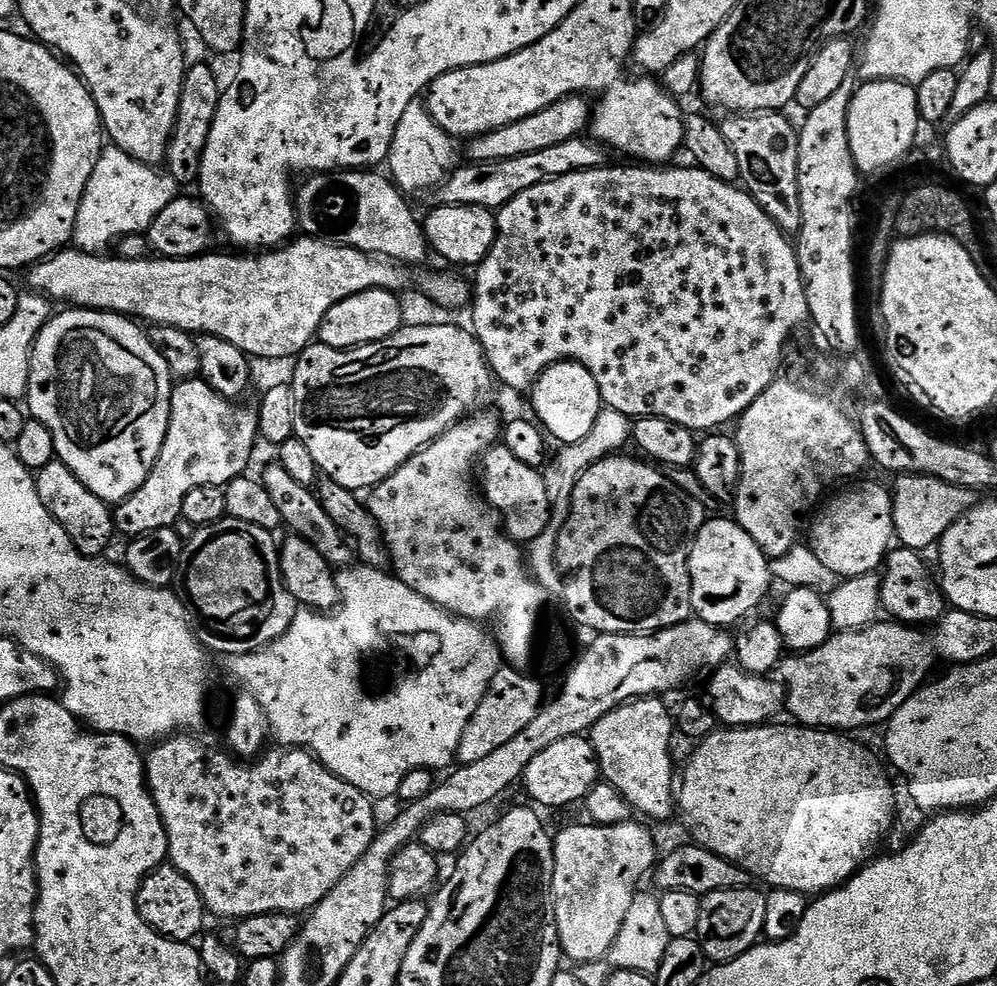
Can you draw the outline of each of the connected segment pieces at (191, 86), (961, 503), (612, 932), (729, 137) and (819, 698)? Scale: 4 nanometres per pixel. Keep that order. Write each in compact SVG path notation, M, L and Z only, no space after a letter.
M196 64L187 69L184 74L184 85L180 95L178 118L172 131L172 141L168 147L166 161L167 175L176 181L177 185L195 185L200 179L202 170L202 154L206 150L206 142L210 138L210 126L214 126L214 114L218 114L218 102L222 91L222 80L216 77L216 72L208 64Z
M904 474L899 477L892 494L892 527L894 536L903 547L923 550L935 545L966 514L978 503L978 496L971 488L954 486L950 482L942 482L933 476Z
M637 822L627 824L572 824L560 833L555 833L552 849L554 850L554 878L552 879L552 901L558 926L560 950L568 956L576 966L594 964L603 961L608 955L610 946L614 946L614 938L618 938L618 930L622 930L622 922L626 922L626 914L630 910L630 902L634 902L636 893L641 891L644 875L651 873L658 863L656 856L656 840L648 828Z
M783 111L775 112L746 112L743 114L728 114L719 121L722 134L726 142L734 149L734 154L738 154L738 170L743 187L766 210L766 214L772 221L780 227L786 234L799 233L802 226L802 198L798 190L798 138L800 133L797 125L791 124L784 117Z
M877 622L869 628L863 628L857 632L836 632L828 637L828 641L822 646L818 646L809 652L801 652L799 654L788 654L781 659L778 665L778 679L784 686L784 694L786 697L786 712L789 712L791 719L797 725L805 728L818 728L821 730L852 730L848 728L872 728L875 724L883 725L892 719L892 715L897 712L902 705L915 694L918 689L929 679L928 676L928 636L923 627L913 626L910 624L902 624L897 622Z

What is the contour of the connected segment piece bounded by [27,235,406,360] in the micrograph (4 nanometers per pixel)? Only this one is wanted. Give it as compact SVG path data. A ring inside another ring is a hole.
M301 235L293 238L287 244L271 250L261 251L259 254L232 254L236 256L212 256L205 254L202 256L191 256L189 260L170 260L167 258L152 258L156 260L115 260L112 254L93 254L91 252L81 252L79 250L61 250L39 264L31 265L27 273L28 284L33 293L39 294L49 301L65 300L65 305L78 308L90 308L97 312L118 312L121 316L135 318L137 321L145 322L149 320L149 325L163 326L166 328L181 328L184 332L193 334L203 334L206 336L217 336L226 342L234 342L238 350L242 350L249 358L261 356L264 360L284 360L295 358L317 339L322 318L338 302L350 298L354 294L362 294L371 288L384 288L387 292L399 293L400 287L404 284L405 265L397 264L394 260L386 260L379 254L369 254L357 248L347 248L345 244L333 244L327 240L318 240L314 236Z

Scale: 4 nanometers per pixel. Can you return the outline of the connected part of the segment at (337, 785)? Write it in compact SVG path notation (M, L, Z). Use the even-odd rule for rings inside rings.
M177 734L163 742L157 743L152 753L146 756L146 779L148 790L152 793L156 808L160 811L160 817L164 823L164 829L168 835L168 860L173 868L186 874L190 882L202 894L205 909L216 916L221 916L224 920L235 922L245 920L247 916L257 916L258 914L274 914L275 912L290 912L293 914L311 913L338 882L342 882L344 875L366 854L370 842L374 842L378 831L376 824L376 812L372 809L373 797L367 796L362 790L350 786L342 778L338 778L328 769L321 760L317 760L311 751L291 746L281 747L281 752L265 751L255 762L241 762L237 757L227 751L208 752L204 756L204 748L195 740L192 734Z

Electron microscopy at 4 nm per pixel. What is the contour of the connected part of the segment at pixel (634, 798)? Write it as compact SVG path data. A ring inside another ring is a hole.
M645 696L643 700L630 700L628 703L623 704L621 708L615 708L610 714L606 714L606 718L602 718L591 728L590 730L590 739L592 741L592 748L596 751L596 760L600 764L600 770L603 776L603 779L607 783L612 784L615 788L618 789L620 793L623 794L625 798L628 799L629 804L632 805L633 809L637 813L640 812L644 816L649 816L652 820L668 820L678 808L678 796L674 791L674 780L672 784L672 769L674 769L674 763L672 761L670 742L671 736L674 731L674 716L670 711L669 705L665 703L663 699L657 698L656 696Z

